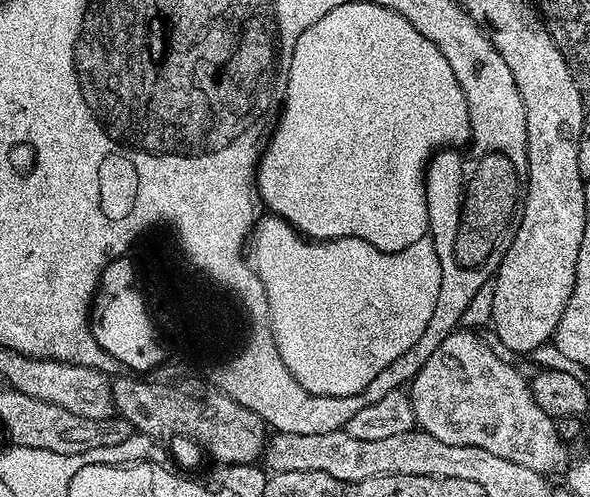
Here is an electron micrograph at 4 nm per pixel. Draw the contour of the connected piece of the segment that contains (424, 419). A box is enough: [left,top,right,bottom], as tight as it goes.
[408,328,568,475]

